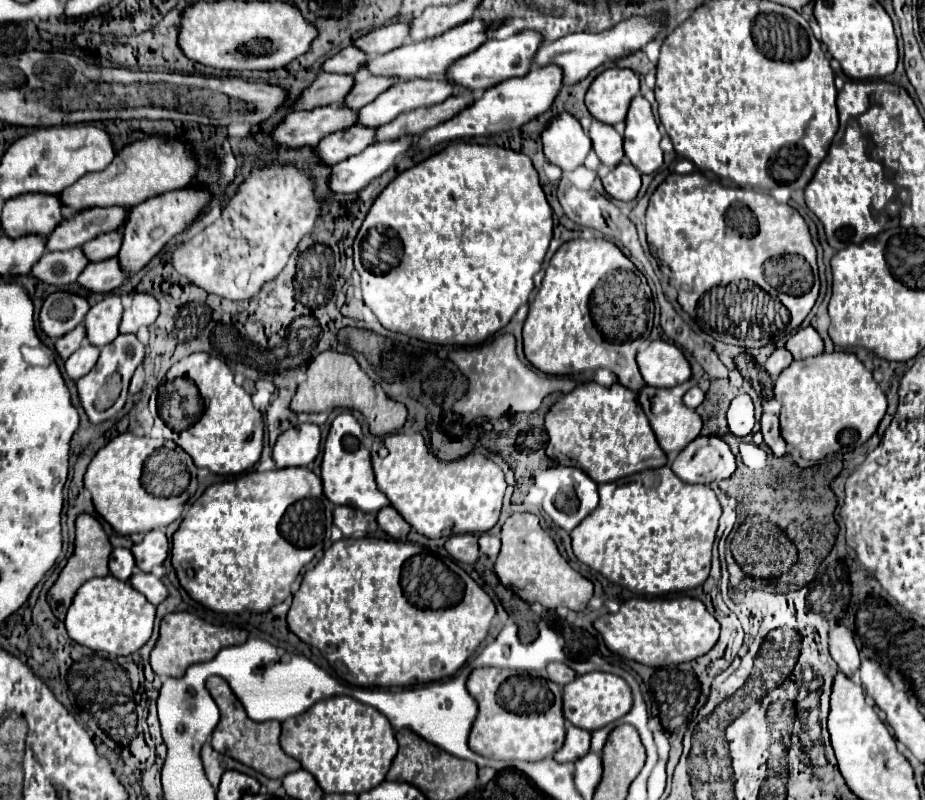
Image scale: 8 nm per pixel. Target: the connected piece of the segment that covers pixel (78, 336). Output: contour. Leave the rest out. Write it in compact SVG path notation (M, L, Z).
M80 324L80 326L76 326L72 332L68 332L68 334L64 334L64 336L60 336L58 340L56 340L56 350L58 350L58 354L62 356L62 360L66 360L72 352L76 352L78 348L80 348L80 344L82 344L82 340L86 340L86 332L84 332L84 324Z

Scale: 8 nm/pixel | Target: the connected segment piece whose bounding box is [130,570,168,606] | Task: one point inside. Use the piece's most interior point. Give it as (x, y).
(147, 584)

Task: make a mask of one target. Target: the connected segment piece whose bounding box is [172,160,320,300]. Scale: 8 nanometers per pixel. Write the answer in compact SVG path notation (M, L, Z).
M256 160L258 164L270 164L268 168L260 170L258 174L252 174L236 192L236 196L228 202L228 206L222 210L220 218L212 222L208 228L200 230L198 234L192 234L174 254L172 254L172 266L186 278L190 278L200 288L214 292L218 296L230 298L230 300L246 300L258 294L262 284L266 280L272 280L288 262L290 254L294 252L296 244L302 236L306 236L320 214L320 202L312 194L312 180L294 170L290 164L278 164L276 160Z

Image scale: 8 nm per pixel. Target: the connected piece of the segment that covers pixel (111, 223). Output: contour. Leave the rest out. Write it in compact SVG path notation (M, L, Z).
M120 206L112 208L88 208L88 212L80 212L80 216L72 216L72 220L62 220L60 226L46 238L46 250L72 250L84 246L86 240L94 240L96 236L112 230L120 230L126 220L126 210Z

